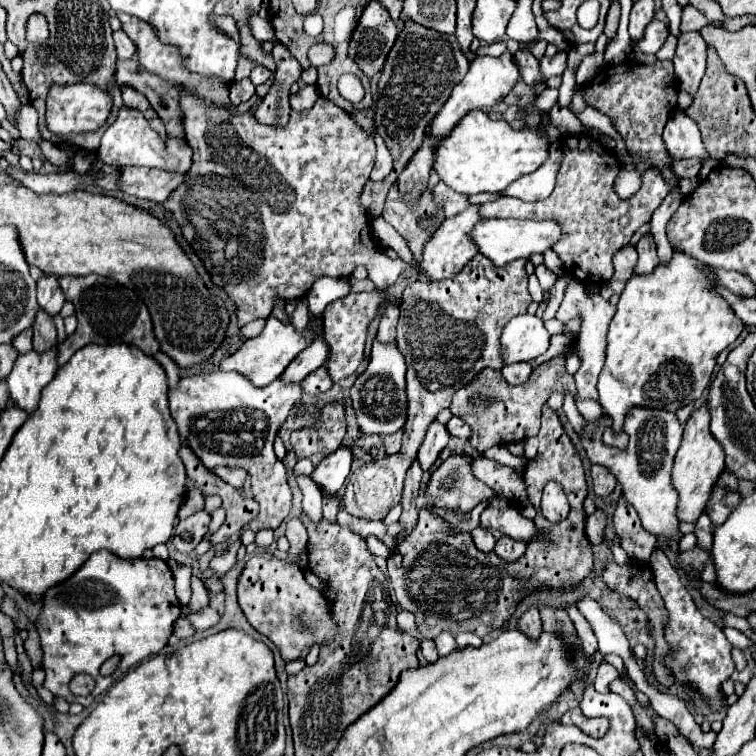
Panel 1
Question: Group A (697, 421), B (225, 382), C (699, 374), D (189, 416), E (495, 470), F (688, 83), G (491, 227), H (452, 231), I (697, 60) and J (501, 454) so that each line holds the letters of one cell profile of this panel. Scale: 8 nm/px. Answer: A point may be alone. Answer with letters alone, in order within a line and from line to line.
A
B D
C
E
F I
G
H
J

